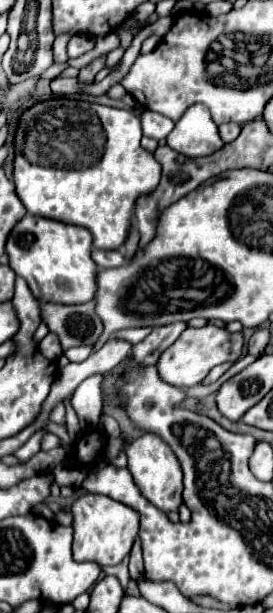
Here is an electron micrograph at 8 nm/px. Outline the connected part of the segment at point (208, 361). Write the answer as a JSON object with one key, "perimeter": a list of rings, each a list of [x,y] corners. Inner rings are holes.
{"perimeter":[[[207,325],[203,329],[193,329],[187,327],[181,337],[161,355],[159,363],[157,363],[157,371],[159,377],[175,387],[193,387],[199,385],[207,373],[223,363],[223,361],[237,361],[241,357],[241,349],[243,349],[243,333],[229,333],[227,329],[219,329],[213,325]]]}

